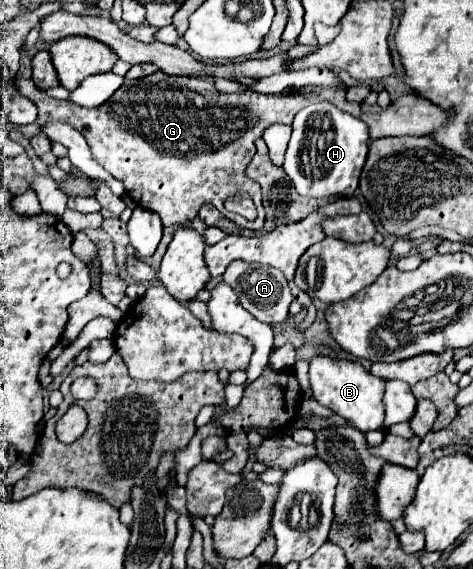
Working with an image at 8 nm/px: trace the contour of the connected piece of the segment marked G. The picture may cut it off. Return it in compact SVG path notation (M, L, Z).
M156 71L156 73L152 73L148 77L142 77L142 79L136 79L136 81L124 81L122 87L104 105L100 105L96 109L84 109L84 107L78 107L70 101L50 99L44 91L40 91L32 83L32 79L18 79L18 91L24 97L28 97L32 103L36 103L36 107L38 107L38 123L66 121L68 125L78 129L84 135L84 139L88 141L94 159L110 175L114 175L116 179L120 179L124 183L128 195L132 197L132 201L136 205L158 213L162 217L164 225L186 225L188 221L192 221L198 215L198 211L204 203L210 203L222 215L226 215L230 221L234 221L238 227L252 229L252 231L262 229L262 225L264 225L261 188L249 188L257 209L256 221L246 221L240 215L228 213L224 209L224 201L236 189L242 189L242 185L246 185L248 179L244 177L244 169L246 169L250 157L256 153L254 143L256 143L258 137L262 137L264 129L274 125L274 123L292 123L296 111L300 111L304 107L304 103L308 103L308 101L312 101L312 103L332 101L342 111L362 119L370 129L370 139L398 137L398 135L430 135L438 127L442 127L446 123L446 119L450 117L440 107L432 105L430 101L426 103L426 99L422 99L418 95L410 95L410 93L408 95L398 95L380 113L364 113L364 111L360 111L360 107L356 103L346 101L345 91L342 96L339 87L343 88L341 85L336 88L316 87L314 85L314 87L304 87L302 91L292 91L290 89L290 91L282 91L282 93L276 93L276 95L258 95L258 93L224 95L214 87L212 81L204 81L204 79L198 79L198 77L186 77L186 75L184 77L174 77L174 75L166 75L164 71Z

